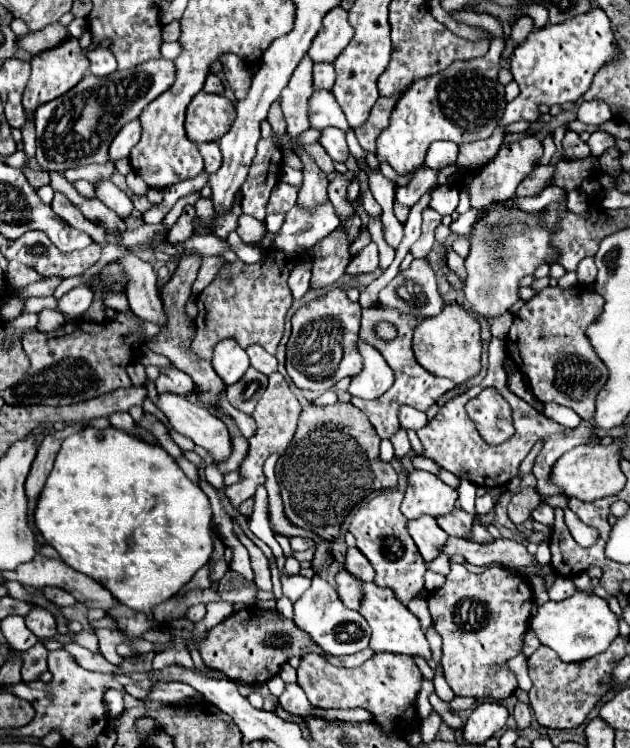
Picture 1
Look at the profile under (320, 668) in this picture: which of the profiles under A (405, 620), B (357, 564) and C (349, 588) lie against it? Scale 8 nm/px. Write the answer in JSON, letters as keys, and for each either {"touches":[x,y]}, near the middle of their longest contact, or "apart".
{"A":{"touches":[395,653]},"B":"apart","C":"apart"}

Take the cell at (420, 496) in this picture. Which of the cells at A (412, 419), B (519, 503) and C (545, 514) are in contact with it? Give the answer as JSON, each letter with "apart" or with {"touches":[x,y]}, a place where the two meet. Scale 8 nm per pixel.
{"A":"apart","B":"apart","C":"apart"}

